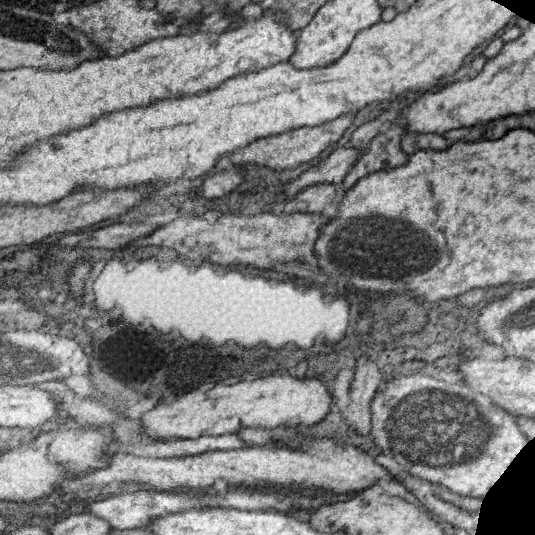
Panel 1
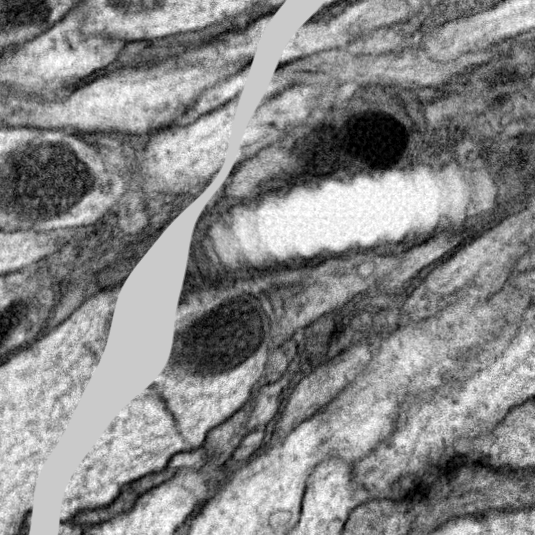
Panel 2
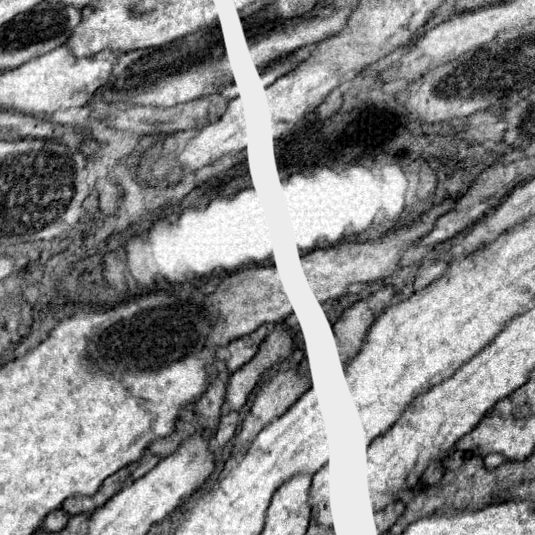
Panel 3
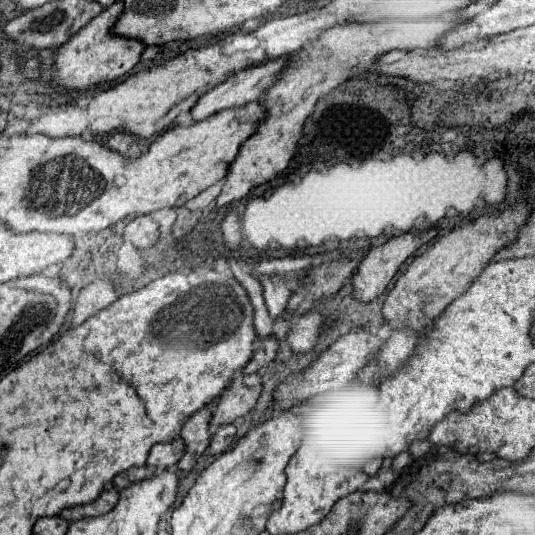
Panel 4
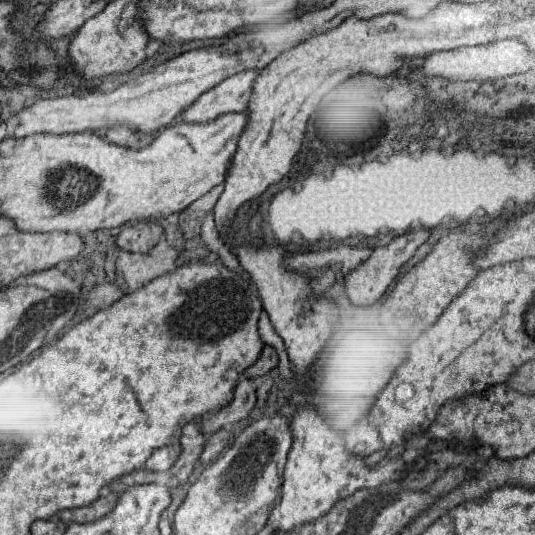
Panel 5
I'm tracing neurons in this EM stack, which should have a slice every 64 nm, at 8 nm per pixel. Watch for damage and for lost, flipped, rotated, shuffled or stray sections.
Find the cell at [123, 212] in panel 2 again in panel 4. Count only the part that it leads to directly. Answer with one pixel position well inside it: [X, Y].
[142, 231]

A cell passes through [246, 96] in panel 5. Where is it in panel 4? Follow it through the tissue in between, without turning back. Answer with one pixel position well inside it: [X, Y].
[245, 87]

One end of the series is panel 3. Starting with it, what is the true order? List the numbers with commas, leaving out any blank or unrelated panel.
3, 1, 2, 4, 5

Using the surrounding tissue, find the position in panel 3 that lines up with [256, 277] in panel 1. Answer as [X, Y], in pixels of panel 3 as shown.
[262, 257]

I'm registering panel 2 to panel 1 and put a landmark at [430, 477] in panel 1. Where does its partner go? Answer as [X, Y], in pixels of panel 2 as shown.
[17, 132]

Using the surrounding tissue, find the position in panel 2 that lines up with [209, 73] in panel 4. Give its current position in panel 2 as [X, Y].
[202, 70]

